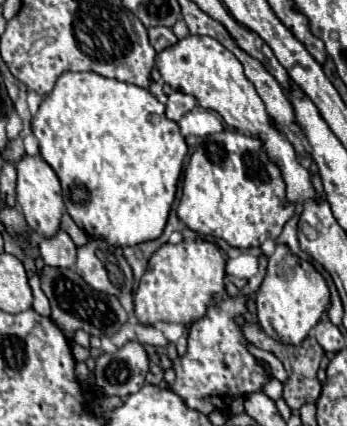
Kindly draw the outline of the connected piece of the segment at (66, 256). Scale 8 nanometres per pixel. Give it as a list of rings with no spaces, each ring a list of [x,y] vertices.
[[[59,230],[51,238],[41,238],[37,246],[39,246],[39,252],[47,266],[55,266],[55,268],[73,268],[75,266],[77,246],[65,230]]]

